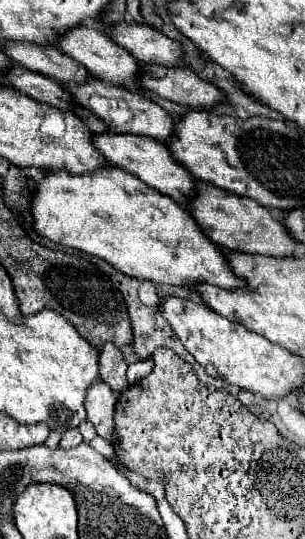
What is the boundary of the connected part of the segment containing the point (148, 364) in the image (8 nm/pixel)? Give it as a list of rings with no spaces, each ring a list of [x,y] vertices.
[[[151,359],[133,363],[133,365],[129,365],[129,369],[127,369],[127,381],[129,381],[129,383],[135,383],[135,381],[147,377],[151,371],[153,371],[153,361],[151,361]]]

